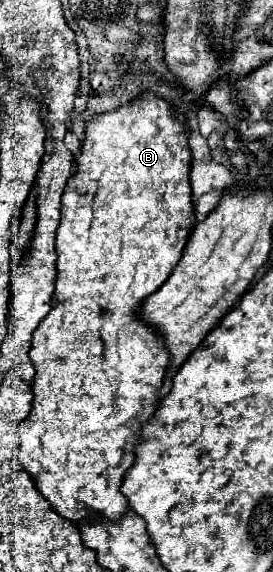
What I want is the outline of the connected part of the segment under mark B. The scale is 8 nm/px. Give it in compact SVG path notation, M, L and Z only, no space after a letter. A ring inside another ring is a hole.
M142 92L142 96L138 96L136 100L124 104L112 112L102 112L102 114L90 116L86 120L86 136L82 140L80 154L76 158L76 172L70 176L70 180L64 188L62 218L60 218L60 226L56 232L56 254L58 254L58 258L56 258L56 270L58 270L56 290L52 296L52 308L50 308L48 316L44 316L44 320L38 324L38 328L32 336L30 360L36 368L36 376L34 376L34 384L32 384L34 404L32 404L28 418L18 426L18 434L20 434L20 442L22 442L22 446L20 446L22 466L26 468L26 472L30 472L38 492L52 504L52 508L60 516L64 516L72 522L78 522L86 516L90 516L90 518L104 516L108 520L118 520L128 510L128 500L120 492L122 478L134 462L134 446L140 440L140 428L154 416L154 412L158 408L160 388L162 388L162 380L164 380L166 366L168 366L168 352L164 348L164 340L160 336L156 336L154 328L140 322L136 312L138 312L140 304L146 300L146 296L156 292L168 280L174 266L180 262L184 246L186 246L186 242L194 230L194 224L196 224L196 212L194 212L194 204L192 204L192 186L190 186L192 154L188 148L188 132L190 130L184 122L184 114L176 112L164 98L160 98L152 92Z

